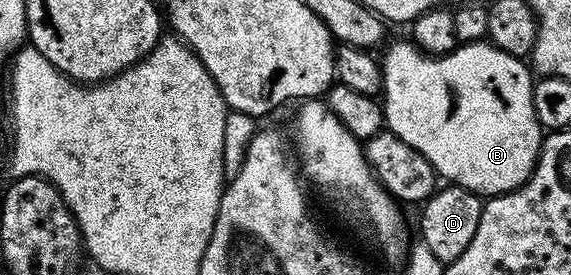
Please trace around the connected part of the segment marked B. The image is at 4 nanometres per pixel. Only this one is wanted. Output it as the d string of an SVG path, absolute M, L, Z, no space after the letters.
M406 41L396 42L380 61L385 128L404 139L408 147L416 147L432 163L439 178L451 185L459 185L486 199L519 189L532 175L544 136L532 103L535 78L531 66L523 58L508 55L486 41L459 44L453 53L442 57L429 56Z

